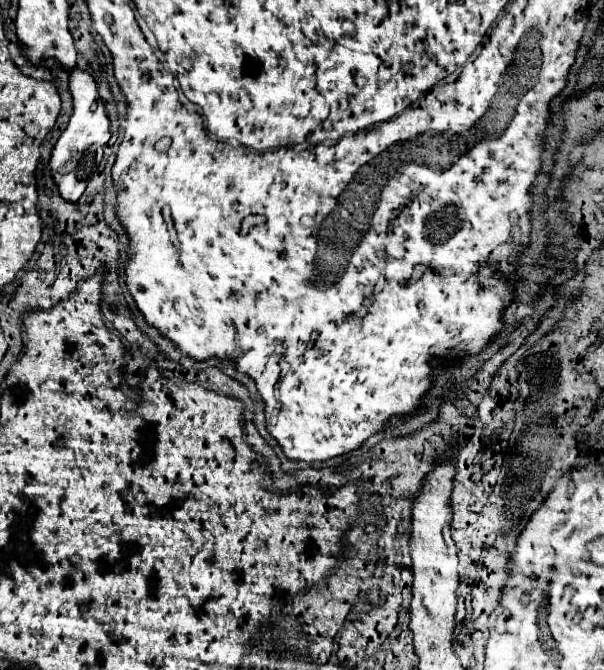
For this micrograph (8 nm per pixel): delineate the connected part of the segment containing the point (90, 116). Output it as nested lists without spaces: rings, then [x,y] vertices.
[[[75,67],[71,71],[69,85],[71,85],[71,93],[73,93],[75,111],[71,115],[71,121],[69,121],[67,129],[61,133],[61,137],[57,139],[57,143],[51,151],[49,171],[51,171],[51,177],[57,185],[59,195],[69,203],[77,203],[79,197],[83,195],[85,187],[87,187],[89,175],[95,173],[97,165],[103,159],[103,145],[109,141],[111,133],[109,133],[109,119],[107,119],[105,107],[99,99],[97,85],[91,77],[91,67],[87,67],[87,69]]]

